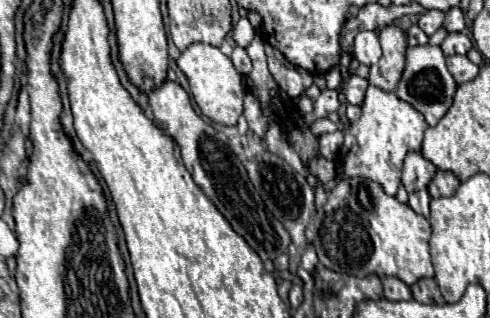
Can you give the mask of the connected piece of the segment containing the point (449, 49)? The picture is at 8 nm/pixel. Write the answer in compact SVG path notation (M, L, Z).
M450 32L446 36L446 40L442 42L442 50L444 50L446 56L458 54L458 52L468 52L470 48L472 48L472 40L466 34L460 34L460 32Z

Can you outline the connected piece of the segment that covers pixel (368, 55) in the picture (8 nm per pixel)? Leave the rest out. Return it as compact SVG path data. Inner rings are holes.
M358 32L356 40L354 40L354 54L360 60L360 64L372 66L380 60L380 42L378 42L378 34L376 32Z

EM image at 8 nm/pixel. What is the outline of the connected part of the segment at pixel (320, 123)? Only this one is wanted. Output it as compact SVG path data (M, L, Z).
M322 118L311 125L309 129L313 135L319 137L323 134L335 132L337 130L337 126L328 118Z

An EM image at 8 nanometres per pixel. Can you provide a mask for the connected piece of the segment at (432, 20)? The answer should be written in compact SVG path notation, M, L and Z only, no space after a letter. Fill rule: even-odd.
M428 10L426 14L420 16L418 26L420 26L428 36L432 36L432 34L442 26L442 22L444 22L444 12L442 12L442 10Z

